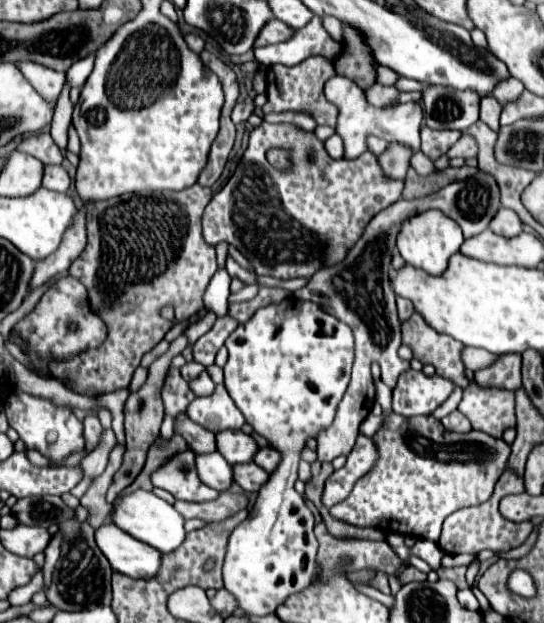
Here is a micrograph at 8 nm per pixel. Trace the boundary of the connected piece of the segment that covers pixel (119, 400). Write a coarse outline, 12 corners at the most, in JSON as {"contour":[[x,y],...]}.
{"contour":[[129,389],[113,391],[101,399],[113,415],[117,445],[125,443],[123,407]]}

